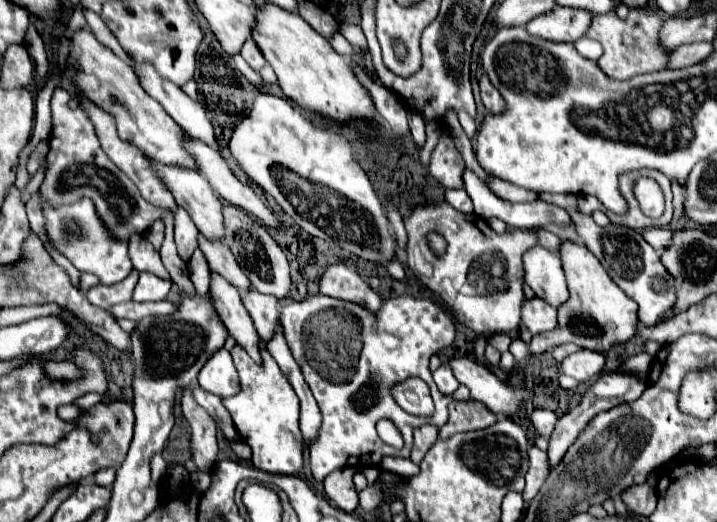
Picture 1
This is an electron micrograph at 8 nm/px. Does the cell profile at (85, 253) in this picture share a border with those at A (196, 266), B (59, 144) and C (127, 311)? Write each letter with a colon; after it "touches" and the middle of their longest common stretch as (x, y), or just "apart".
A: apart
B: touches (96, 211)
C: apart

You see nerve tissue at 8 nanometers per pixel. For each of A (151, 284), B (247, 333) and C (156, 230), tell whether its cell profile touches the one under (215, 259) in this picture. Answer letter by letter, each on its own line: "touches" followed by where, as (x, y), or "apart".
A: apart
B: touches (226, 280)
C: apart

